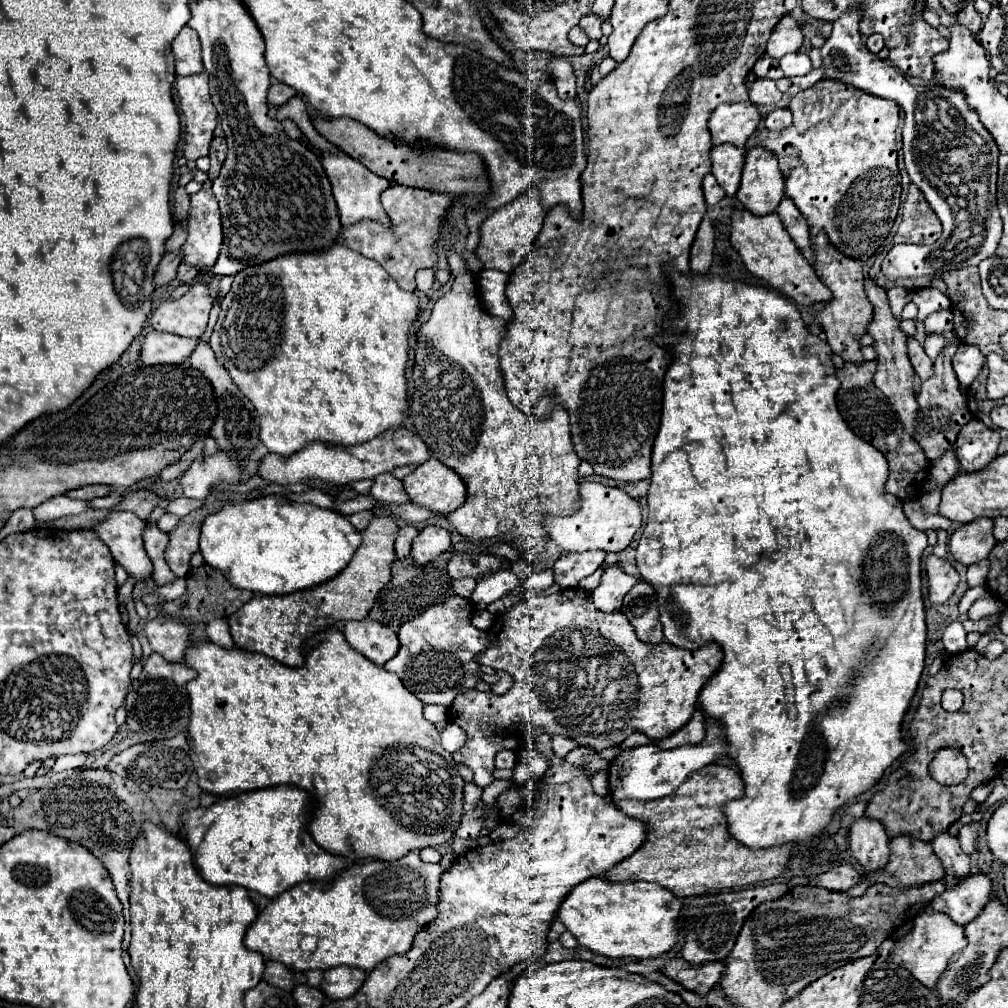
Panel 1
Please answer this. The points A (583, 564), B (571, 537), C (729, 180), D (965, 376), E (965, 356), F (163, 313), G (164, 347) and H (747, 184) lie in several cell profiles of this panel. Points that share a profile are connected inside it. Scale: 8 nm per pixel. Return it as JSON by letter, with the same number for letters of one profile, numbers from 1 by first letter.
{"A":1,"B":2,"C":3,"D":4,"E":4,"F":5,"G":6,"H":7}

